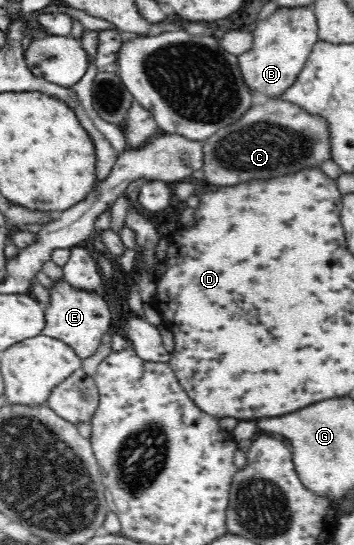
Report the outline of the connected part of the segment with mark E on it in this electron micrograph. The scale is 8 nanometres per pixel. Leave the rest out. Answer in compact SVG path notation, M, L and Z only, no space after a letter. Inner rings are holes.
M65 279L55 283L57 285L49 290L51 303L45 306L47 323L43 335L64 342L80 360L86 360L96 354L97 348L106 339L112 320L110 310L100 294L76 290Z

